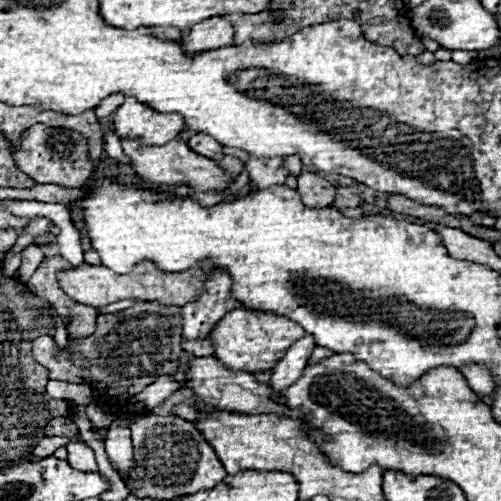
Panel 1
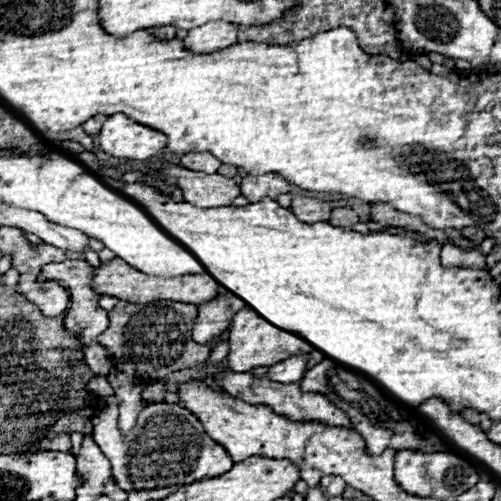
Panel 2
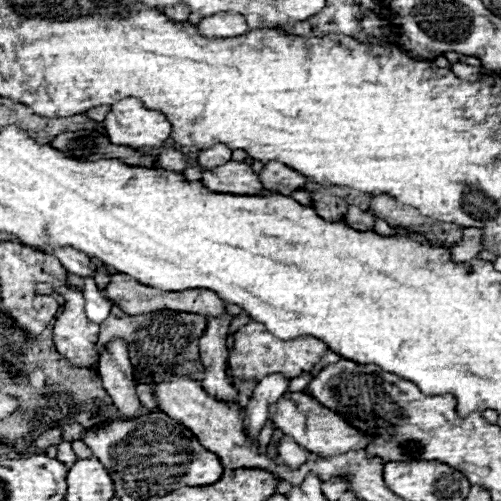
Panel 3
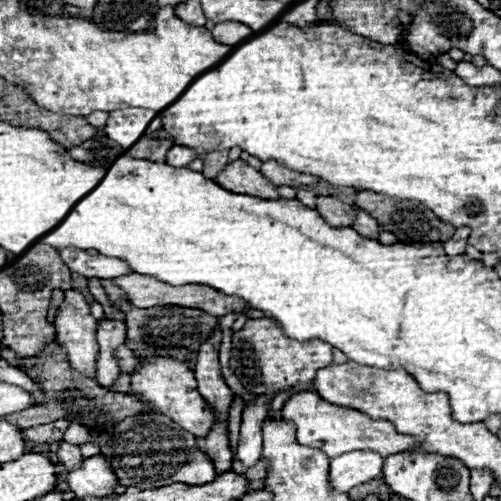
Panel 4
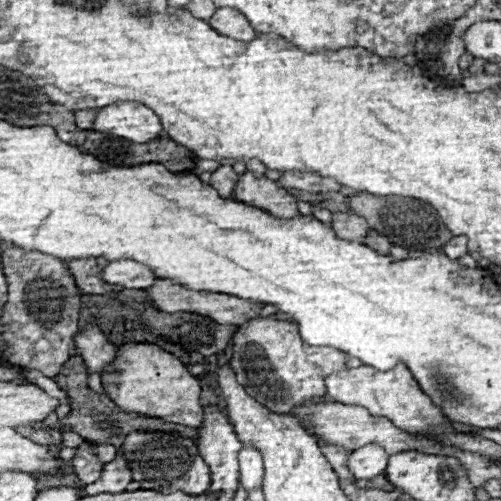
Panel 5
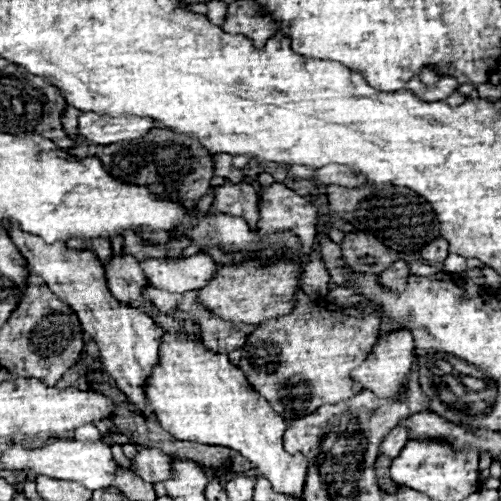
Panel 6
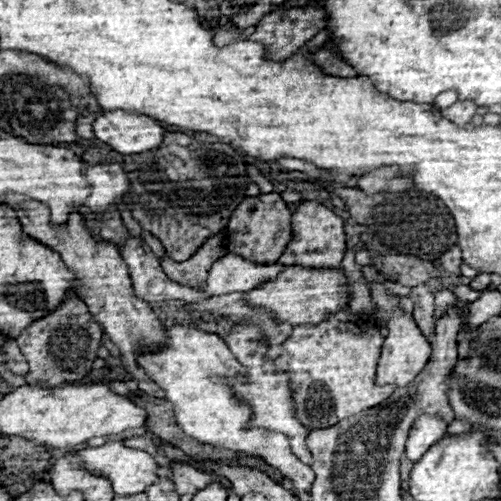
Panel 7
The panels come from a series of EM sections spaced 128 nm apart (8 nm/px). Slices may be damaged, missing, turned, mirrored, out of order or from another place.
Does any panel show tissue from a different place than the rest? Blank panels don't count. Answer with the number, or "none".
none

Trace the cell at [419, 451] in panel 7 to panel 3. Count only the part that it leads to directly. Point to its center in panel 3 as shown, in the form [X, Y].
[333, 491]

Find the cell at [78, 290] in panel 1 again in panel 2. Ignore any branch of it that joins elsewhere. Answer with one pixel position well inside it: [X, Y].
[112, 279]

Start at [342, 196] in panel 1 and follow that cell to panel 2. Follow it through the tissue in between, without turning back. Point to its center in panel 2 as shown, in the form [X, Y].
[344, 217]

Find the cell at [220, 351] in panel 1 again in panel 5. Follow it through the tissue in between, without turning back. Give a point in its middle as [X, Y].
[270, 362]

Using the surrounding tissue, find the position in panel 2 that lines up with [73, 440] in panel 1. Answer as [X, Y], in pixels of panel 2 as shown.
[79, 433]

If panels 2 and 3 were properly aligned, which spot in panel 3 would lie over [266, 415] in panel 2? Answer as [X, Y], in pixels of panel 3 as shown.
[259, 425]

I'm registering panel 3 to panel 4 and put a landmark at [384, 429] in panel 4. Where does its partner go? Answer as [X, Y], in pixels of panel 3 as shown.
[385, 431]

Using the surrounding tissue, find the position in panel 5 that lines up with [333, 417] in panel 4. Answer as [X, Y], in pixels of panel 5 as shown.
[334, 418]

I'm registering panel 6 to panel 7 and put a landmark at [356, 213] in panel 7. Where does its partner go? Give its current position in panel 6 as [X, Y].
[333, 202]

